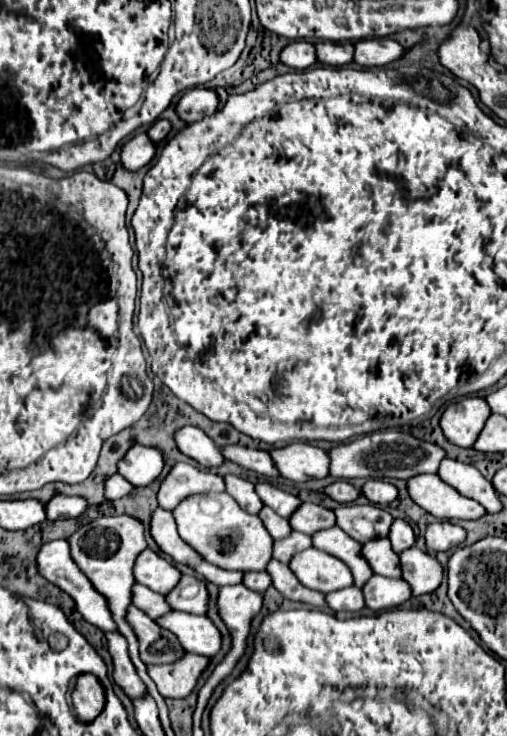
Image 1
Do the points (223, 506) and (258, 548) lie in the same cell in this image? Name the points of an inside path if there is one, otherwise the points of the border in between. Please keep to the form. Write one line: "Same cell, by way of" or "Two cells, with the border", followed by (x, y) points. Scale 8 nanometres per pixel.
Same cell, by way of (242, 524)

